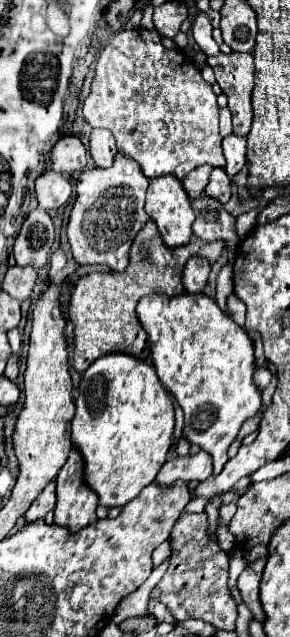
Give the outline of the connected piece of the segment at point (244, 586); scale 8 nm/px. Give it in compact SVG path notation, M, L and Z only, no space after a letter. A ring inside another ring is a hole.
M264 557L248 563L246 569L244 569L244 571L240 573L240 577L238 577L240 595L242 595L244 603L248 605L248 609L252 611L254 619L258 619L258 621L264 621L264 611L262 611L260 599L258 599L258 585L260 585L260 577L262 577L264 563L266 563Z

